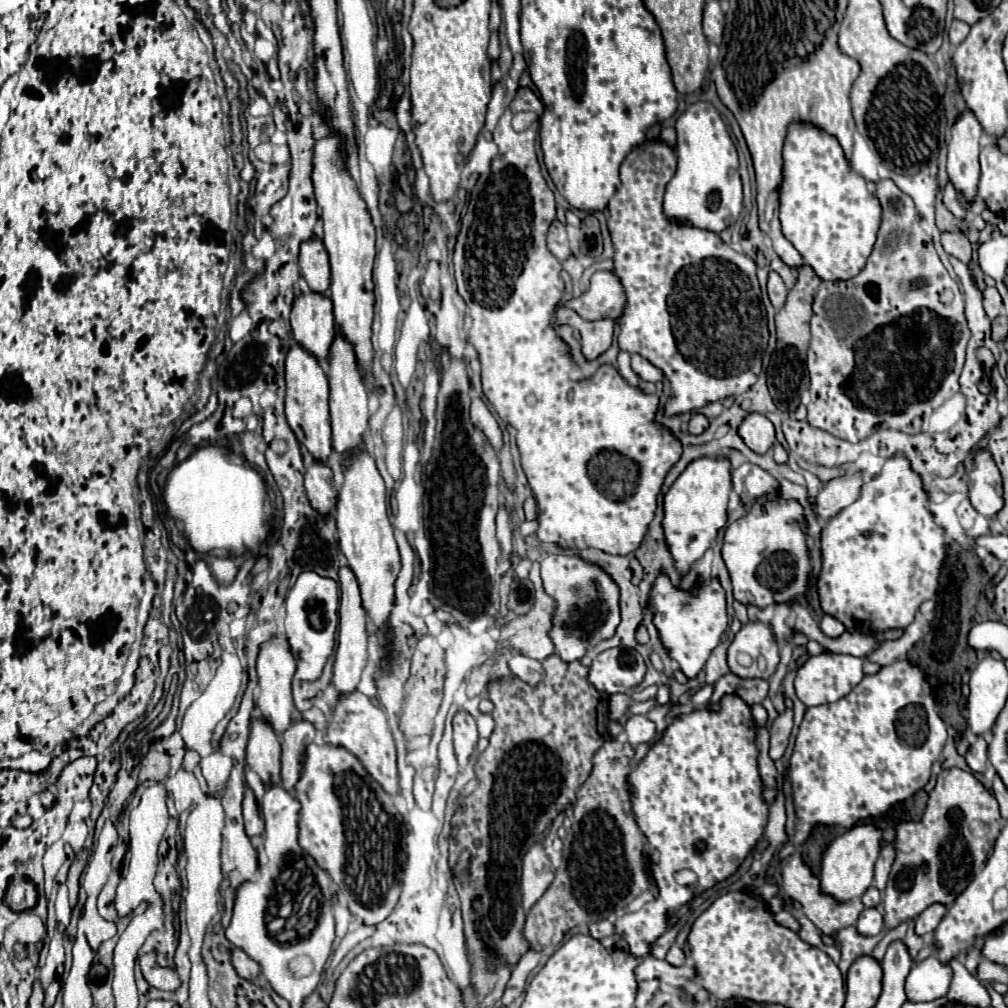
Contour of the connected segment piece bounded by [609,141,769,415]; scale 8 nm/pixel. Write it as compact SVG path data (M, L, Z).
M647 141L641 143L639 147L635 147L623 161L621 165L621 191L615 191L613 199L609 201L609 229L611 229L611 237L613 237L613 247L615 247L615 275L621 279L625 295L627 295L627 303L623 309L623 315L619 317L619 347L627 353L639 353L645 359L649 359L655 367L659 367L665 377L671 383L673 389L673 399L671 403L665 405L665 415L677 415L677 413L689 413L693 409L701 409L711 401L719 401L725 399L729 395L739 395L745 393L755 381L757 375L761 371L761 357L763 351L767 349L767 339L769 339L769 331L767 331L767 317L765 317L765 307L761 305L761 289L759 289L759 281L757 281L757 269L751 257L747 257L745 253L737 253L735 249L731 249L727 243L721 241L719 235L705 231L705 229L697 229L685 221L677 221L671 219L663 213L663 193L665 193L665 185L667 181L673 177L677 167L677 155L675 149L669 147L663 141Z

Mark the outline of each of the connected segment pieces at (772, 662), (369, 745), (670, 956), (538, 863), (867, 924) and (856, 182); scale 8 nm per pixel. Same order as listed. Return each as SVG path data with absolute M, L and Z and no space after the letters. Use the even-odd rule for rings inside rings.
M747 623L743 625L743 629L735 635L731 647L729 647L729 667L731 673L743 677L743 679L751 679L751 677L761 677L761 679L769 679L779 663L779 645L773 637L773 631L769 629L769 625L765 623ZM745 653L749 655L753 661L749 667L741 667L737 655ZM757 657L765 659L765 669L759 667Z
M359 691L351 693L347 697L337 699L337 703L333 707L333 717L329 719L329 727L327 727L327 733L325 733L325 741L329 741L331 745L349 749L349 753L353 753L363 763L363 767L367 769L367 773L389 795L397 795L399 793L399 771L397 771L395 741L393 741L391 729L387 725L387 717L385 717L383 707L373 705Z
M673 945L673 947L669 949L669 953L667 953L667 961L669 961L673 967L681 967L681 965L685 963L685 953L683 953L683 949L677 947L677 945Z
M533 845L523 857L521 889L523 889L523 909L525 911L529 911L541 899L541 895L551 885L553 877L555 877L555 867L551 865L543 847Z
M863 909L863 913L857 919L857 933L863 937L879 935L883 929L883 915L879 909Z
M807 123L789 125L783 147L781 227L783 235L803 255L823 281L851 279L863 267L873 249L881 223L877 197L867 191L835 137Z

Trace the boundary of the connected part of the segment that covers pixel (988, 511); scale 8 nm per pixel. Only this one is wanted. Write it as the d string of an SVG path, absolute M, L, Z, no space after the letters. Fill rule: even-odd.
M989 451L977 453L973 461L975 469L969 473L969 499L975 511L993 521L1003 505L1003 481Z

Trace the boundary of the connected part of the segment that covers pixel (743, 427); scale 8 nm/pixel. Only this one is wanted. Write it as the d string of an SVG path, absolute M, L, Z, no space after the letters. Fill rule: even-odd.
M747 413L739 425L739 437L755 453L767 453L775 443L773 423L759 413Z

